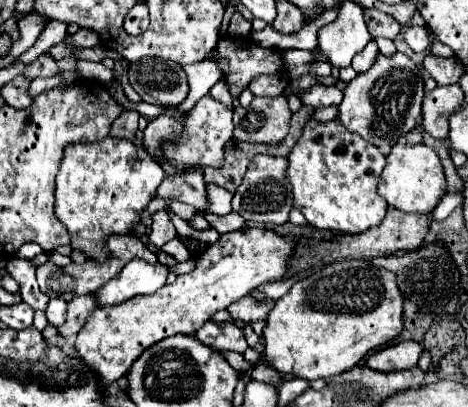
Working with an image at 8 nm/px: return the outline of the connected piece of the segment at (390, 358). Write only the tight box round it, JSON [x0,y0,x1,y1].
[367,341,423,373]

